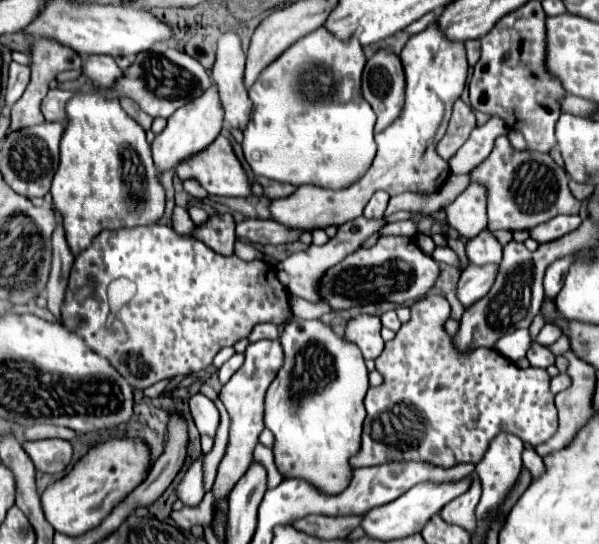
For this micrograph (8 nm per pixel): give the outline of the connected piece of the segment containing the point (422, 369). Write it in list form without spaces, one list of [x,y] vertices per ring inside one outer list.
[[[429,294],[429,296],[417,300],[411,306],[411,320],[401,326],[401,330],[397,332],[397,336],[393,340],[385,342],[385,350],[375,360],[375,366],[383,374],[385,382],[381,386],[377,386],[377,388],[369,388],[367,390],[367,396],[365,396],[367,418],[365,418],[365,424],[363,424],[361,450],[355,456],[351,456],[351,460],[349,460],[349,464],[353,468],[385,464],[387,460],[433,460],[435,464],[445,464],[445,466],[453,466],[453,464],[459,464],[459,460],[465,460],[465,462],[477,464],[483,458],[483,454],[487,452],[489,442],[501,432],[511,432],[511,434],[519,436],[523,442],[527,442],[531,446],[539,446],[539,444],[547,442],[553,436],[553,432],[557,432],[557,424],[559,424],[557,422],[557,408],[553,404],[553,394],[549,392],[549,376],[547,376],[547,372],[543,368],[531,368],[531,366],[529,368],[519,368],[511,360],[501,356],[497,350],[489,350],[489,348],[477,348],[469,356],[457,356],[457,352],[453,352],[453,346],[449,344],[449,334],[443,330],[443,324],[449,318],[449,312],[451,312],[449,302],[443,296]]]

